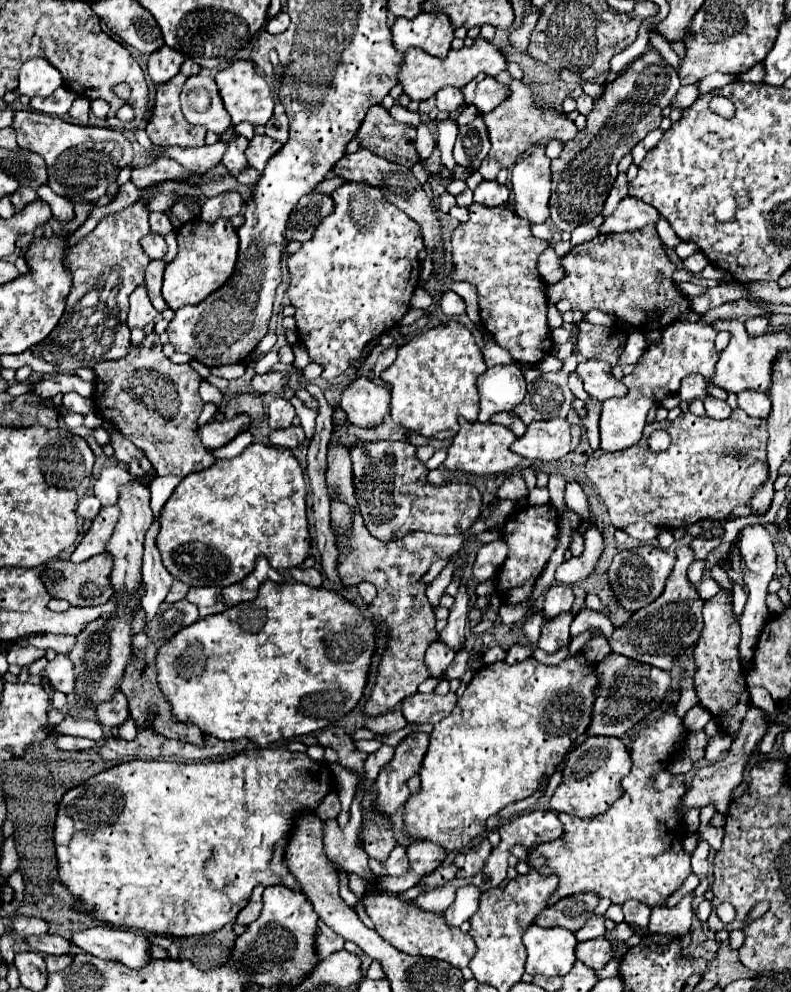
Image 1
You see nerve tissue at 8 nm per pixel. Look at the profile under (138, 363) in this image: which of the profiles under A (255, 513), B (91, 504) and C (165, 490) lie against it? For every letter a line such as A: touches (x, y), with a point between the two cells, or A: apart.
A: touches (199, 470)
B: apart
C: touches (169, 475)

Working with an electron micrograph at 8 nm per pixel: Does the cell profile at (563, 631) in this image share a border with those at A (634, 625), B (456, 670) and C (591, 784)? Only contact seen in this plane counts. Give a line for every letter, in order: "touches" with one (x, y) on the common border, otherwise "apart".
A: apart
B: apart
C: apart

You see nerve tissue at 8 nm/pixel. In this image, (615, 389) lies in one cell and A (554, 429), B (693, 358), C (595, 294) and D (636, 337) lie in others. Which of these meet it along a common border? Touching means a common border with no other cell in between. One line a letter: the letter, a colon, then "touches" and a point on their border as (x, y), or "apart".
A: apart
B: touches (618, 396)
C: apart
D: touches (613, 375)

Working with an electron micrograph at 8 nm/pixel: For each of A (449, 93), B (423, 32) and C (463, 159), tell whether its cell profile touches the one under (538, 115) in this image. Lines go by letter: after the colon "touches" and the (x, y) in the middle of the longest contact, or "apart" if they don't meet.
A: apart
B: apart
C: touches (489, 141)

